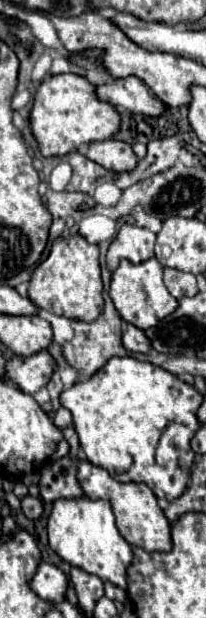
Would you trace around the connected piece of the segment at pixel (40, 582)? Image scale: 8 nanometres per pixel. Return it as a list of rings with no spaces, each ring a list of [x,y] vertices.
[[[41,562],[31,580],[31,588],[47,602],[63,602],[69,588],[69,580],[57,566]]]

